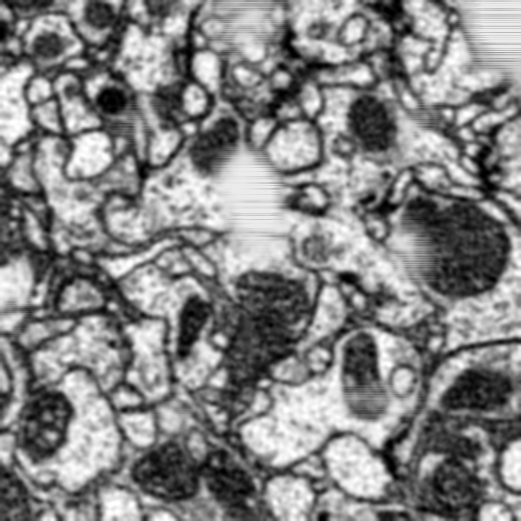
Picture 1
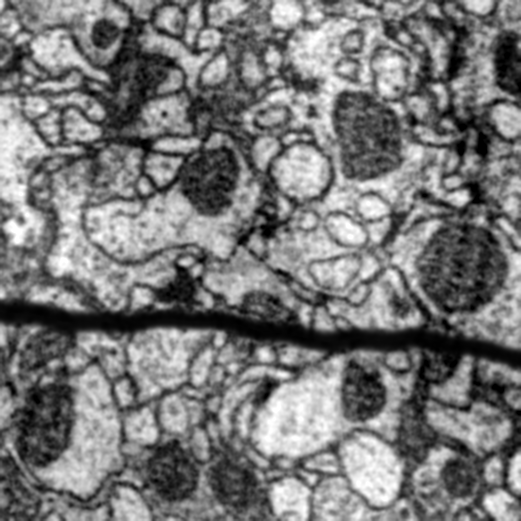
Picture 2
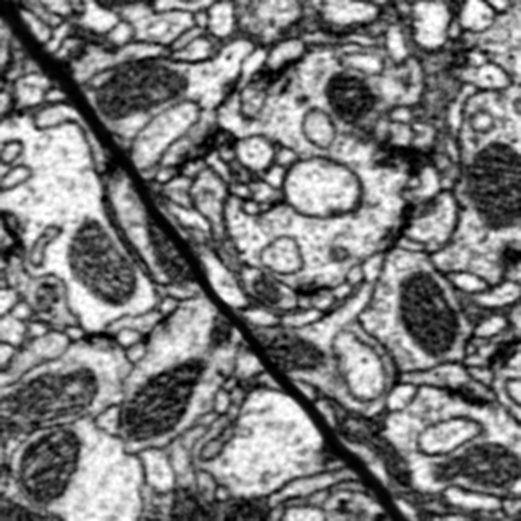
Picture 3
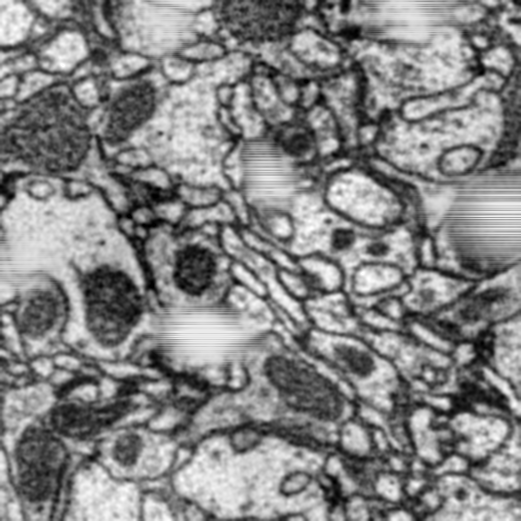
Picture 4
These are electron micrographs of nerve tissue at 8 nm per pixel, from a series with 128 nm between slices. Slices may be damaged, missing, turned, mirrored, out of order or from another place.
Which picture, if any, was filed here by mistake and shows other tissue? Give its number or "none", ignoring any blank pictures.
none

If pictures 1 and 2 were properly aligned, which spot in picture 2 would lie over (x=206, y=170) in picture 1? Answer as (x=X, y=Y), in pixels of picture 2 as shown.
(x=205, y=189)

